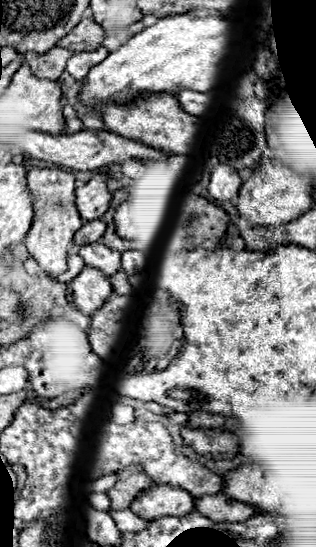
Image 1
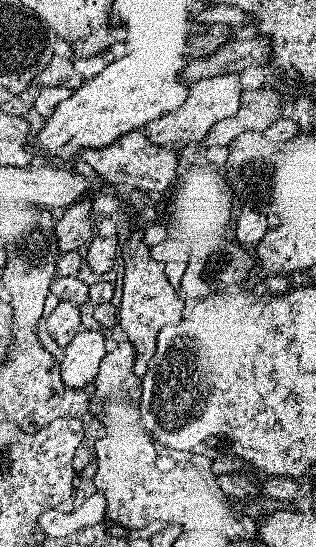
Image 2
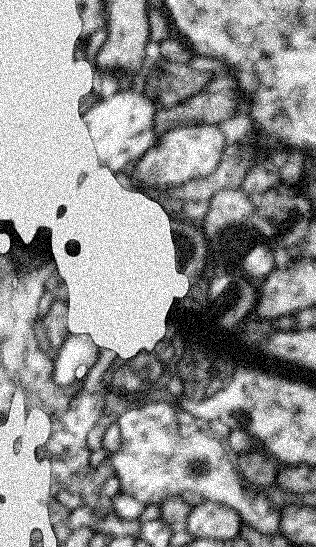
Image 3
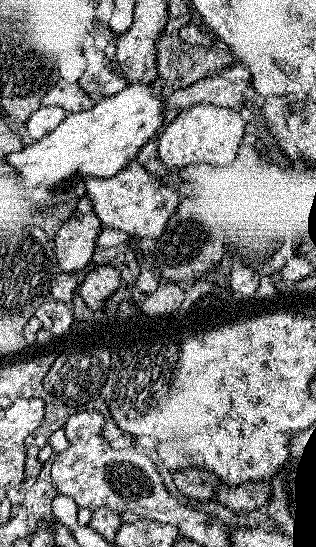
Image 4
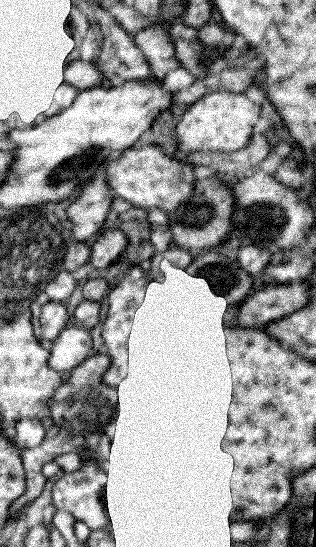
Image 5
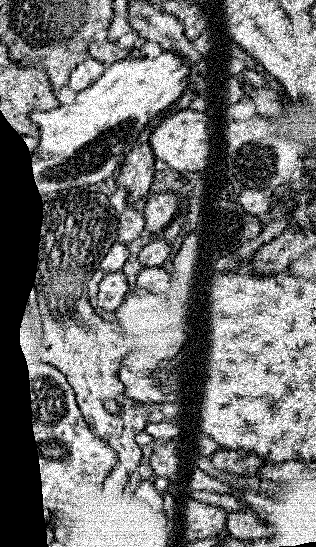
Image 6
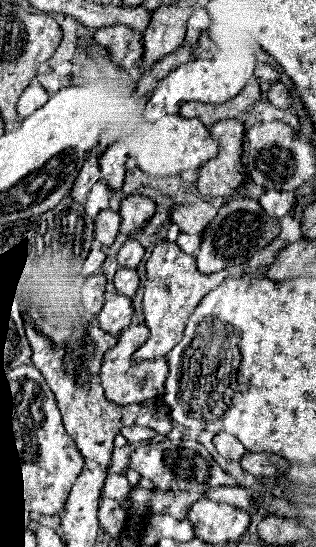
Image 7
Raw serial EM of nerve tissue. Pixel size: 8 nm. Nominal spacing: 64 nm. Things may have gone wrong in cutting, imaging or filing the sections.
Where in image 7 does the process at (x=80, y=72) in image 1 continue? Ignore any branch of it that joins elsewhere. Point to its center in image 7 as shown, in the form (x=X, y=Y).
(x=35, y=97)

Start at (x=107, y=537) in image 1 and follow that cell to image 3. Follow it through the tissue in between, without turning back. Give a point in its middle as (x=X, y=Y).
(x=156, y=532)

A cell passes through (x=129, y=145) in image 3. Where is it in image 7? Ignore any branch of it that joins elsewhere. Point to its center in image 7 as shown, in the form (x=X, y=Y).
(x=53, y=140)

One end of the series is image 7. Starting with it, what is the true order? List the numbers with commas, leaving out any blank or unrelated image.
7, 6, 5, 4, 3, 2, 1

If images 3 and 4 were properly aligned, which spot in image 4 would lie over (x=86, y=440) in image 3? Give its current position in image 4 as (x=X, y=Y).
(x=31, y=442)

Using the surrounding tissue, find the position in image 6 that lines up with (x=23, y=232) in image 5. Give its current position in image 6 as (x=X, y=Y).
(x=70, y=211)

